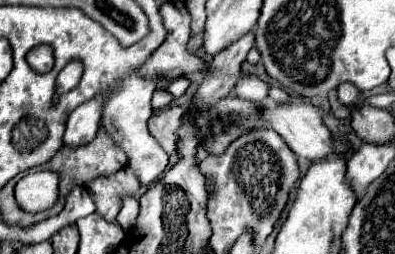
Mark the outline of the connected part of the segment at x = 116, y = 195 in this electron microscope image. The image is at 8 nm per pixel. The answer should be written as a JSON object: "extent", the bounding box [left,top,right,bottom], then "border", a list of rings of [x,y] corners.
{"extent":[88,168,140,222],"border":[[[124,168],[118,174],[112,174],[108,178],[96,178],[88,194],[96,204],[96,210],[110,222],[116,222],[116,216],[122,208],[122,198],[130,196],[134,190],[140,188],[140,182],[136,180],[134,172],[130,168]]]}

